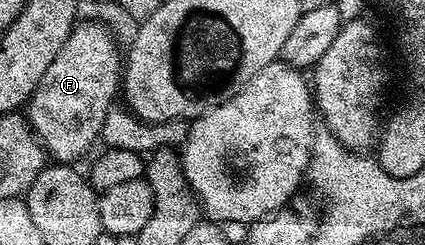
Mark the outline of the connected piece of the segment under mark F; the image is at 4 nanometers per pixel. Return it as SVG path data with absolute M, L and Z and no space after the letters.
M81 20L70 31L66 43L62 43L62 51L54 55L54 63L46 67L46 75L42 75L42 83L32 92L26 106L28 126L36 132L37 139L44 146L45 154L56 163L76 163L76 160L99 139L105 132L104 120L114 108L118 90L122 85L122 53L116 50L117 38L107 25L99 21Z

